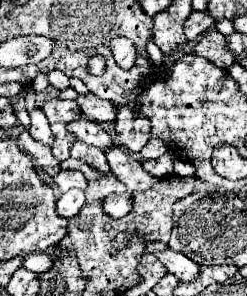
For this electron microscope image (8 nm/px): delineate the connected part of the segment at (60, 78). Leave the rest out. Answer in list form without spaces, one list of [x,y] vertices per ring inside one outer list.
[[[51,71],[51,73],[49,73],[49,83],[51,83],[55,89],[63,91],[63,89],[69,87],[69,77],[67,77],[65,73],[61,73],[61,71]]]

